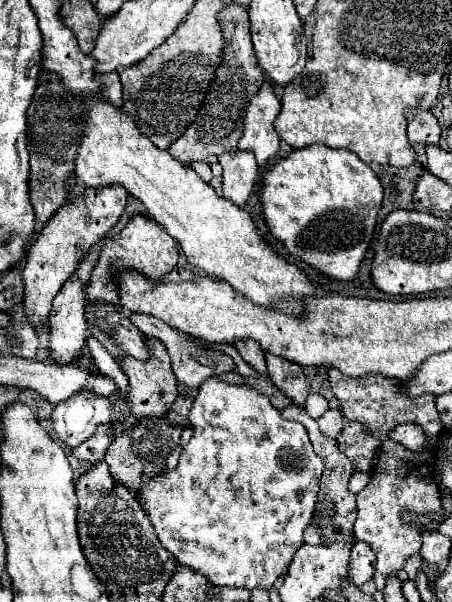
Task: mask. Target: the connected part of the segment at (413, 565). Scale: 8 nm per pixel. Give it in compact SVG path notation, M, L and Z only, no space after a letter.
M414 554L414 556L410 556L408 560L406 560L406 566L404 566L404 570L406 570L406 574L408 574L408 578L412 578L412 580L416 580L416 576L418 576L418 572L420 572L420 568L422 568L422 556L420 554Z

